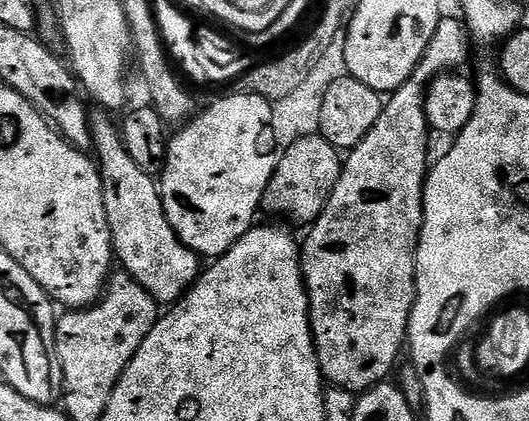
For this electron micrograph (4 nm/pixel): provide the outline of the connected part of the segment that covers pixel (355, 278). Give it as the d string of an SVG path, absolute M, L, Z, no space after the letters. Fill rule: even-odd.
M442 18L435 30L435 34L431 34L431 42L427 46L419 66L415 66L411 78L407 78L407 82L403 82L403 86L399 86L384 101L375 126L371 126L371 130L363 138L363 142L359 142L344 157L339 182L335 182L335 190L331 190L327 206L319 214L319 218L313 221L311 227L306 231L310 232L305 236L305 244L303 240L300 245L301 277L305 280L305 291L309 295L309 326L313 333L313 344L317 347L317 361L321 367L322 377L334 388L346 388L349 392L360 394L369 388L375 387L376 384L388 381L390 379L389 371L392 370L397 355L403 352L406 347L409 335L409 312L413 309L413 303L417 297L417 243L421 237L421 227L423 226L425 178L428 176L431 167L431 159L429 160L431 129L425 117L423 97L425 89L437 76L460 69L460 64L468 62L469 44L471 45L471 37L460 19L449 20L449 18Z

